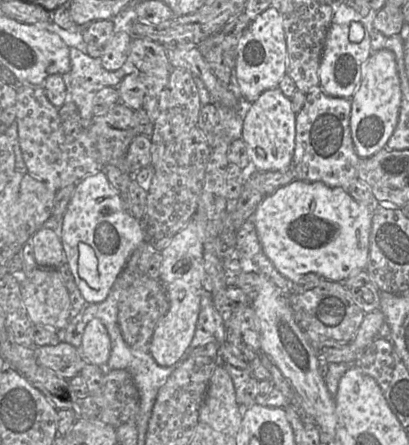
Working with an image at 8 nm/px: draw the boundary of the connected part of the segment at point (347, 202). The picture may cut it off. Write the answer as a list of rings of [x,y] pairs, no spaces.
[[[294,179],[274,193],[264,196],[253,216],[253,222],[264,254],[291,283],[296,283],[308,273],[344,283],[356,272],[367,268],[372,217],[373,209],[357,202],[344,188],[330,187],[321,181]]]

